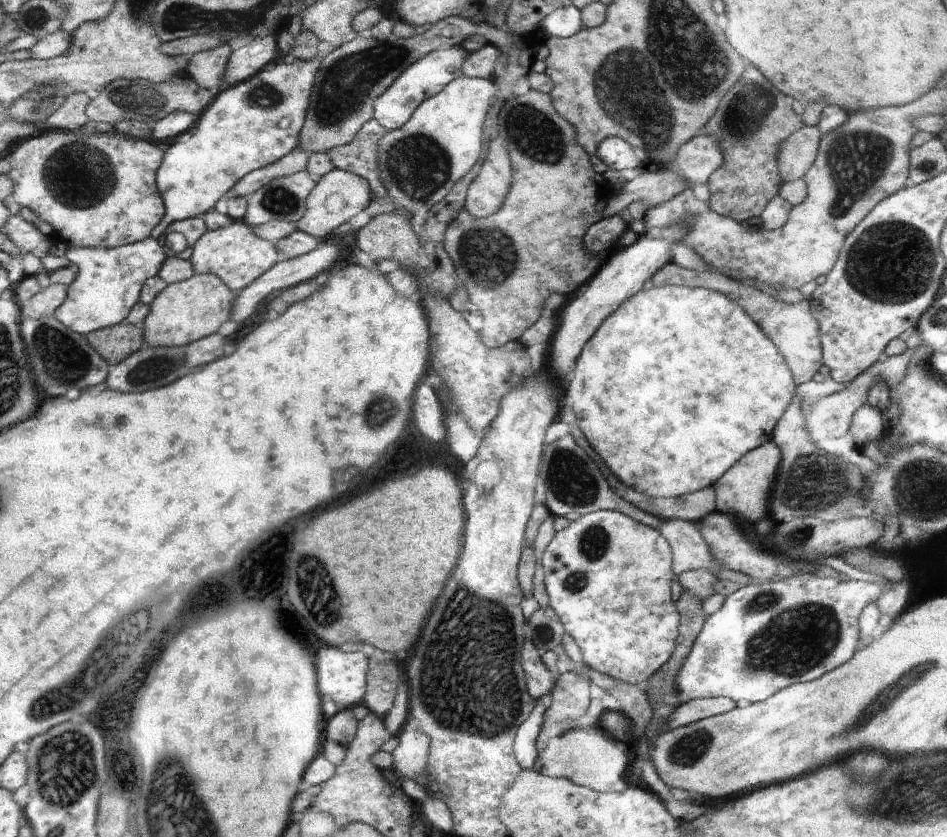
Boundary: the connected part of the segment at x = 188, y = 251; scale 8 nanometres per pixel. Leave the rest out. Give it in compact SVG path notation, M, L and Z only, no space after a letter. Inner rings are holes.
M192 217L189 219L184 219L180 221L174 221L172 224L168 225L168 228L162 232L162 236L158 238L160 246L164 249L164 254L167 258L182 258L182 260L190 260L196 241L207 231L204 221L199 217ZM170 232L176 232L176 234L182 234L186 238L188 245L186 249L182 252L174 252L170 249L166 243L165 239Z

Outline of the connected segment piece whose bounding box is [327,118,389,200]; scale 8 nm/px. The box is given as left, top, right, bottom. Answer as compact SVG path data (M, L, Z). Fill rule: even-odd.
M372 118L348 142L348 154L342 156L334 150L327 152L336 169L364 178L369 184L369 190L376 196L375 200L384 200L389 196L378 172L378 144L386 134L387 130L378 124L378 120Z

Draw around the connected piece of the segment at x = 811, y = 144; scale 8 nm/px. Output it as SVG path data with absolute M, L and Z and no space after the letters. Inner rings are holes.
M810 126L790 134L784 142L780 142L779 173L783 182L804 178L804 174L812 168L820 138L822 138L820 129L817 126L816 128Z

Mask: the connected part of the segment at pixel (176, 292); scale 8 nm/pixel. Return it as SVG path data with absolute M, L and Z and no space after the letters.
M194 273L184 282L169 283L149 304L148 316L142 324L146 346L185 348L191 342L217 333L232 318L237 294L212 273Z

